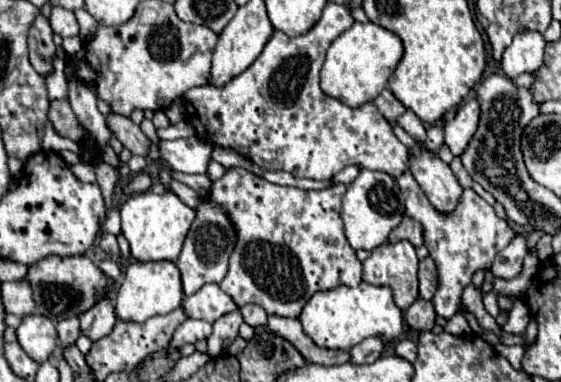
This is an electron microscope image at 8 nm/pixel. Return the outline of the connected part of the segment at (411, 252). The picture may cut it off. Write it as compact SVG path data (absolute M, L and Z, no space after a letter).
M399 241L395 245L383 243L371 251L371 255L363 261L363 281L369 285L385 285L393 289L395 303L399 309L407 309L419 297L417 283L417 255L415 247L409 241Z

